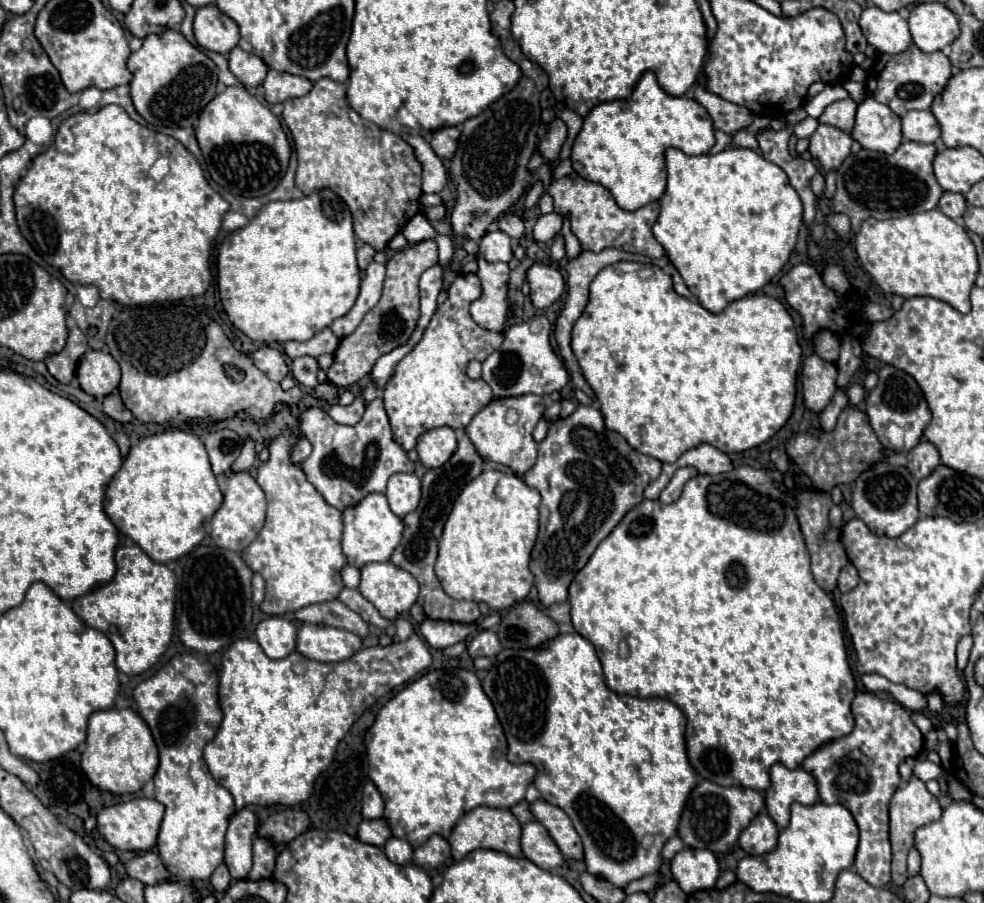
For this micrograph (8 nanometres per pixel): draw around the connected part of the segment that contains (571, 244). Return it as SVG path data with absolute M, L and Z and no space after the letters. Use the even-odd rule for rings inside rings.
M566 215L566 219L564 219L562 233L564 233L564 239L566 239L566 255L568 255L568 257L576 257L582 249L580 249L578 239L576 239L576 237L572 235L572 231L570 231L570 225L568 225L568 215Z

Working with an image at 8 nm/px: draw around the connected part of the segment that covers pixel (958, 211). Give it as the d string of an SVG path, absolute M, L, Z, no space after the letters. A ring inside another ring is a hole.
M946 191L946 193L942 193L942 197L940 197L938 209L940 209L944 215L948 215L950 219L960 221L962 215L964 215L964 209L966 209L966 199L964 199L964 195L960 195L960 193L950 193L950 191Z

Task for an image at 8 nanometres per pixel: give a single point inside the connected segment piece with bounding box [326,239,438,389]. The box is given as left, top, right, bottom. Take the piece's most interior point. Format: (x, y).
(390, 323)

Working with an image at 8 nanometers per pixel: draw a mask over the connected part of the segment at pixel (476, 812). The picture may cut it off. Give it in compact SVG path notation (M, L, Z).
M476 807L468 811L452 829L448 843L452 847L452 857L462 859L474 849L494 849L502 851L510 857L520 855L520 823L508 809L496 809L496 807Z

